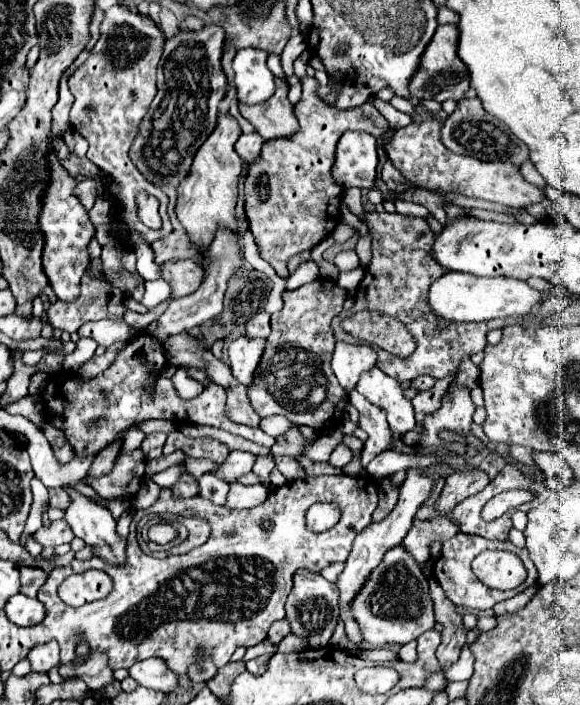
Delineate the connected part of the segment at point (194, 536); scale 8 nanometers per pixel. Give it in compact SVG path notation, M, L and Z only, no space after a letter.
M174 516L176 522L184 524L188 528L188 540L178 544L178 546L172 546L168 552L170 554L186 554L188 550L204 544L210 536L210 524L206 518L198 518L198 516L192 516L192 518L186 518L186 516Z

